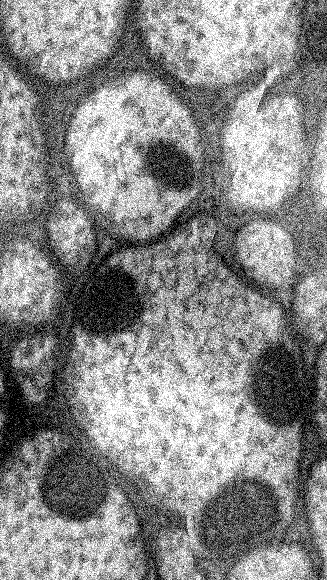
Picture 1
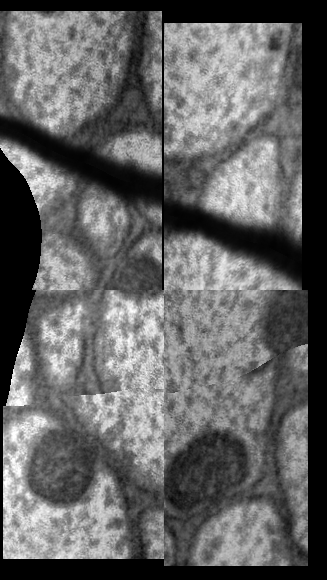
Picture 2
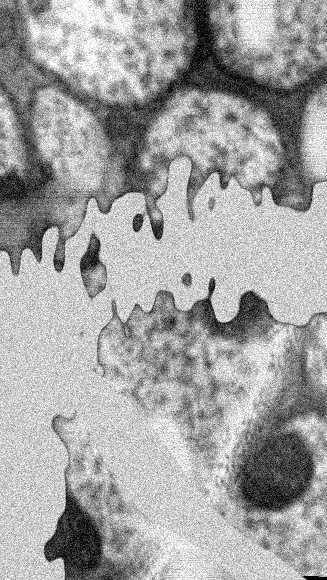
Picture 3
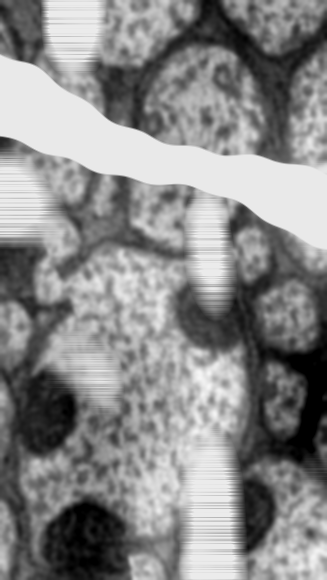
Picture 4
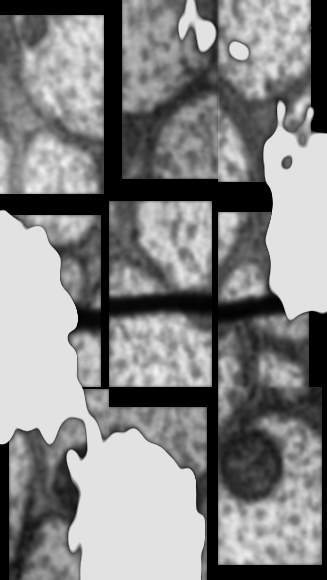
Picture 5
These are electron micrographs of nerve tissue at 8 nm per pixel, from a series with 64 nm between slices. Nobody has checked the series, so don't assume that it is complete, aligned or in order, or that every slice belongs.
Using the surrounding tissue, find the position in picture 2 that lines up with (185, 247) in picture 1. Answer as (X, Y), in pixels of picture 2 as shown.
(189, 252)

